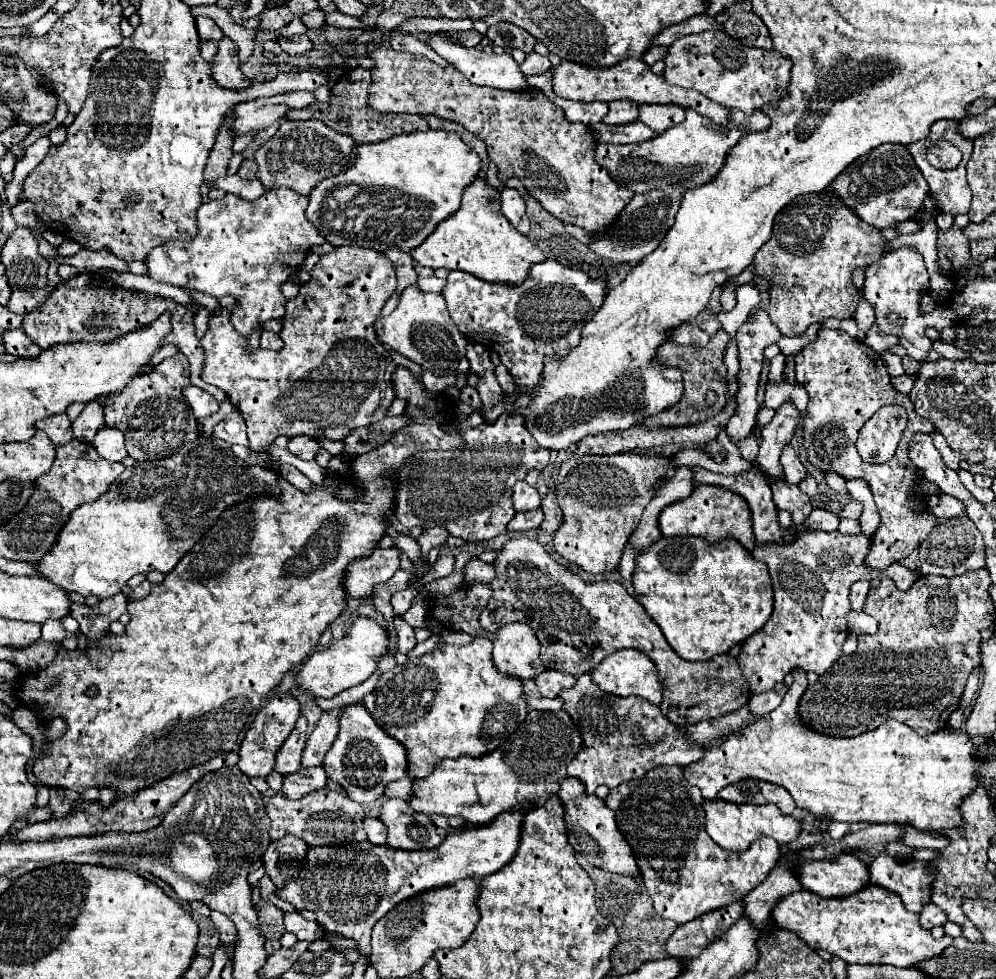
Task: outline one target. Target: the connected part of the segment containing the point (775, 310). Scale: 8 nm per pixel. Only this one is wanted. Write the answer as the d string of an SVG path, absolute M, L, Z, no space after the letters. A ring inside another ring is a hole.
M830 188L808 196L798 196L786 204L784 210L780 210L770 240L754 256L754 282L762 292L760 308L770 312L772 322L784 336L800 336L810 324L816 324L826 316L852 318L860 304L860 290L852 282L852 272L854 268L864 270L878 262L886 254L886 242L888 240L878 228L860 220L858 214L848 208Z

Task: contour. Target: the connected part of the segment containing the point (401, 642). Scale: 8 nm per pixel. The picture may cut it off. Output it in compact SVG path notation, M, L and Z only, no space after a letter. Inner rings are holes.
M396 616L394 618L394 628L398 632L398 650L402 654L408 654L416 646L416 638L414 638L412 626L402 616Z

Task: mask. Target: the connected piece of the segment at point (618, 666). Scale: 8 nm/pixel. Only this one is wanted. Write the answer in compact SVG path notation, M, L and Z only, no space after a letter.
M634 648L618 650L618 652L606 656L596 668L592 668L592 678L596 678L596 684L600 684L600 688L604 688L604 692L608 692L608 694L640 696L640 698L650 700L656 706L662 702L664 686L662 686L662 680L658 676L656 664L646 654L642 654Z

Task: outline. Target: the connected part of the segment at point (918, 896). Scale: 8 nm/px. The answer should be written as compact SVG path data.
M882 852L870 864L870 882L896 892L904 906L912 912L920 912L922 906L930 902L932 880L934 876L928 870L928 862L898 862Z

